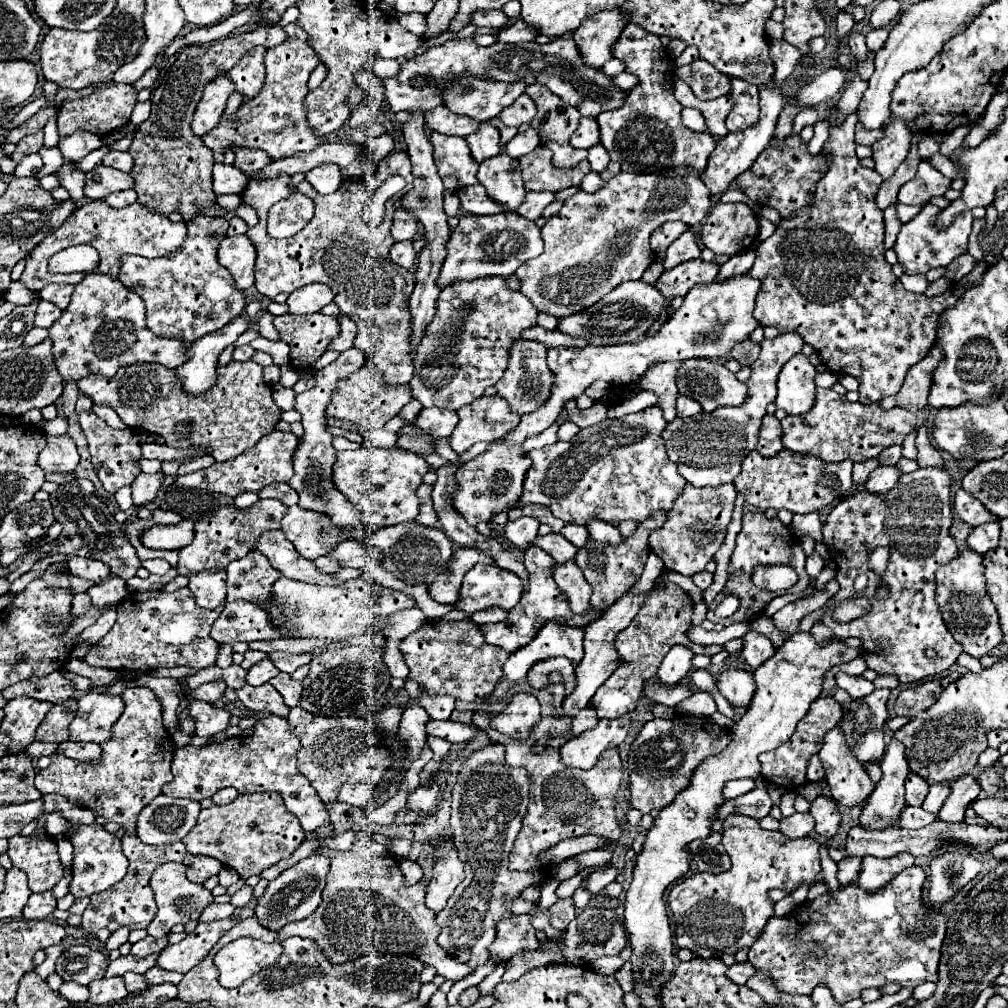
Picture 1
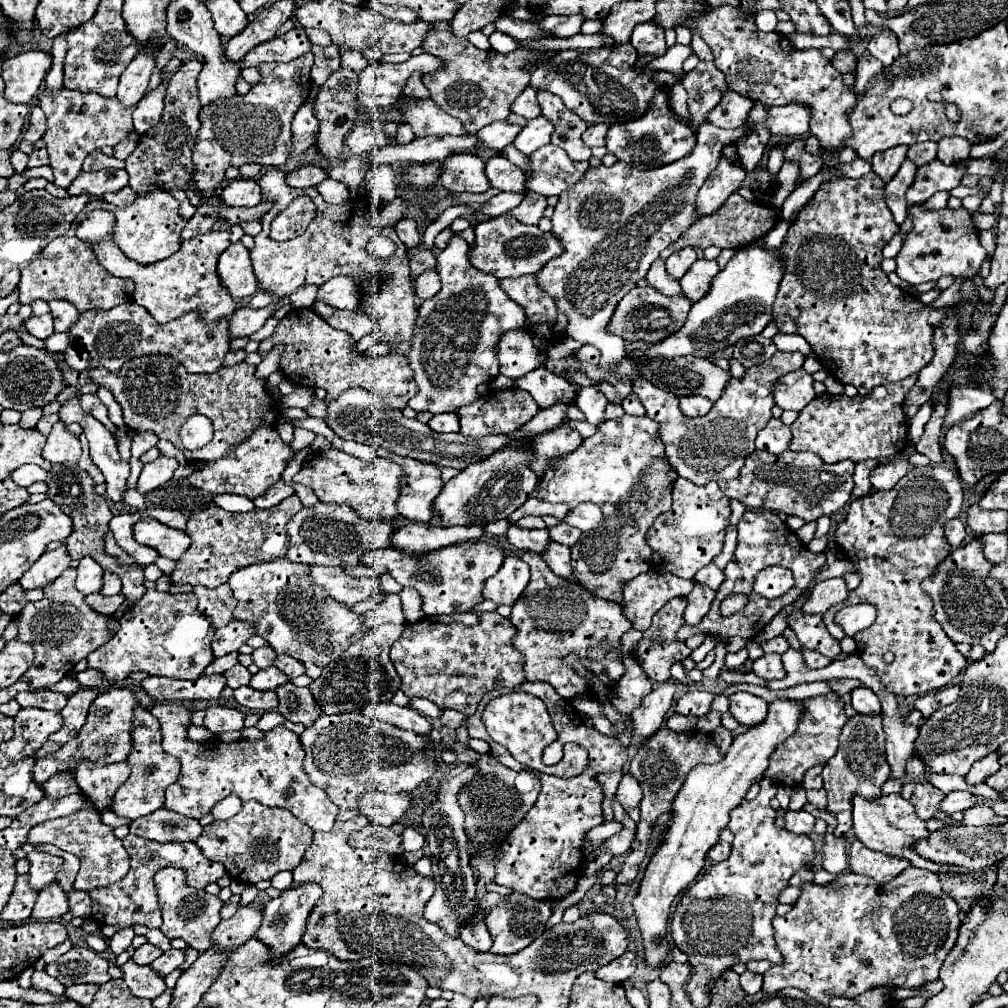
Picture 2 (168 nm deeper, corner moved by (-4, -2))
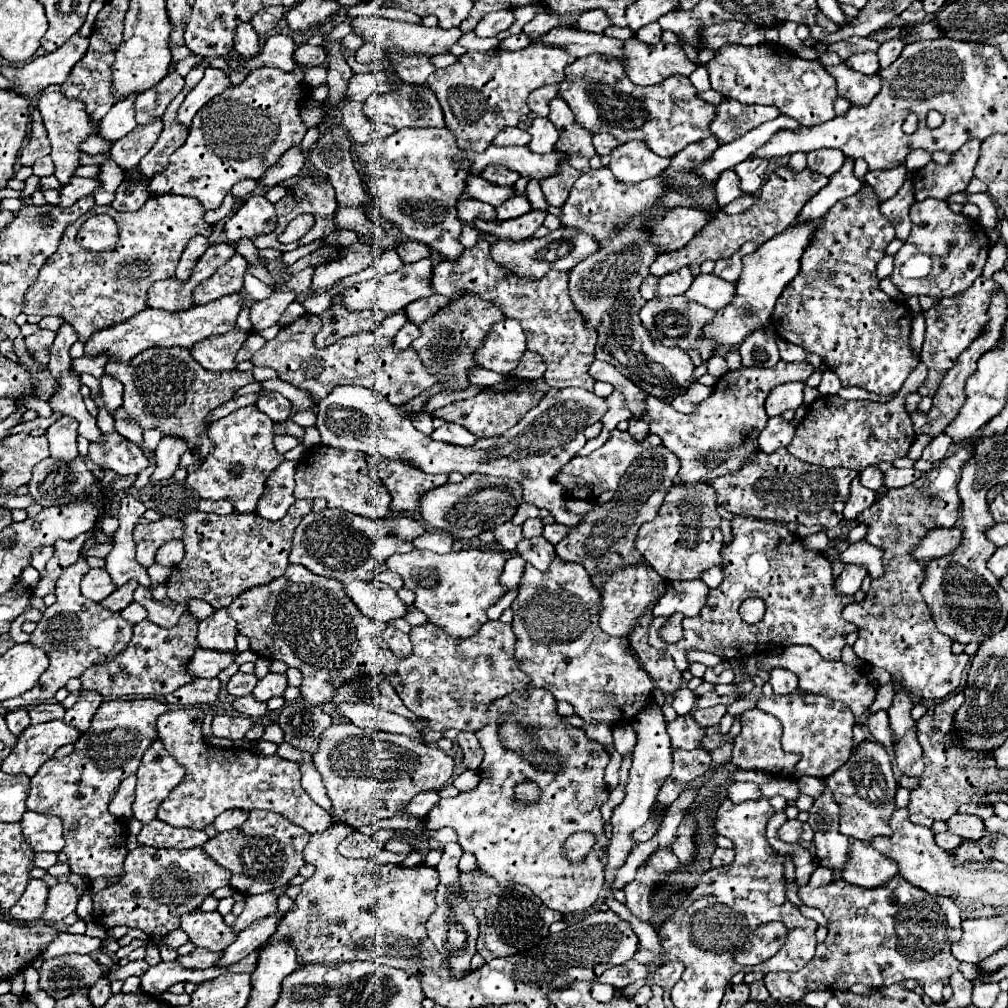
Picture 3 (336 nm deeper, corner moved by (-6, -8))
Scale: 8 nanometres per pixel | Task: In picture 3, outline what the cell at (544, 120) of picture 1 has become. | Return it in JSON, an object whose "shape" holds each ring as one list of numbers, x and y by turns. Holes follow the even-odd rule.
{"shape":[[557,96,549,102,549,120,555,124,555,128,559,130,559,140,555,144,557,152,563,152,565,156,577,158,593,158,595,156,595,148,591,144,591,132,587,128,581,128,575,118,573,112,569,112,569,106]]}

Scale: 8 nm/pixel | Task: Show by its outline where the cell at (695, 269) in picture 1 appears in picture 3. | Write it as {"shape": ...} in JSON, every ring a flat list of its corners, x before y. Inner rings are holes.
{"shape":[[699,274,693,280,691,288,685,292,685,296,697,304,717,310,729,304,729,300,733,298,733,292,735,292,735,284,725,282,715,274]]}

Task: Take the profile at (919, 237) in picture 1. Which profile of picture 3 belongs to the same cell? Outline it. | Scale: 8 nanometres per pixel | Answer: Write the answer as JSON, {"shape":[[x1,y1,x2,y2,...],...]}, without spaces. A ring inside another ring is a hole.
{"shape":[[927,198,923,202,915,202,911,206,911,222,913,230,901,250,895,254,895,270,891,274,893,284,905,296,933,296,945,298,965,292,975,278,981,276,981,270,987,262,989,254,989,238,985,238,985,246,979,244,975,234,975,222,965,218,963,214,955,214,949,210,949,204,943,200]]}

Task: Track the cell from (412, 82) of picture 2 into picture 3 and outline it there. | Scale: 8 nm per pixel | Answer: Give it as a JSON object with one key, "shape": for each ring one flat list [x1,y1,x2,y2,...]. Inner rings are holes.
{"shape":[[385,50,389,54,389,60,395,62,395,72,403,82,423,86,427,82,427,76,435,72,435,66,429,62,429,56,399,56,393,50]]}

